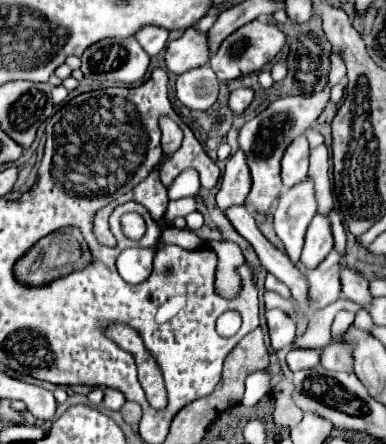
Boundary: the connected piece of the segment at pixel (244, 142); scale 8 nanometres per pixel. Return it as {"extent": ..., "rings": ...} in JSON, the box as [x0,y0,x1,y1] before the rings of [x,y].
{"extent":[239,51,347,213],"rings":[[[335,51],[331,55],[331,73],[329,73],[327,91],[321,91],[319,95],[311,95],[311,97],[281,97],[281,99],[273,101],[265,111],[261,111],[255,119],[247,121],[241,127],[239,147],[247,155],[247,165],[251,167],[251,179],[253,179],[251,195],[247,197],[247,203],[245,203],[247,209],[255,209],[261,213],[271,211],[271,207],[277,201],[277,181],[269,181],[269,173],[271,175],[277,173],[277,145],[289,145],[291,139],[305,133],[305,129],[309,129],[317,121],[325,103],[329,101],[329,89],[345,77],[345,71],[347,71],[347,67],[343,61],[343,53]]]}

